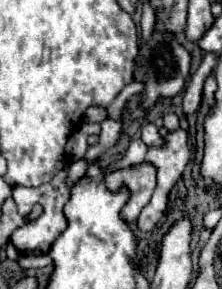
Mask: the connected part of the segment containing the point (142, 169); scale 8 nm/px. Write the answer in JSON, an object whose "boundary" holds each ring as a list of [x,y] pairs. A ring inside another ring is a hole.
{"boundary":[[[138,163],[126,169],[116,169],[106,177],[106,187],[110,191],[116,191],[120,185],[126,185],[132,193],[132,197],[122,209],[122,217],[132,223],[138,219],[142,207],[152,197],[152,191],[156,187],[156,169],[150,163]]]}

